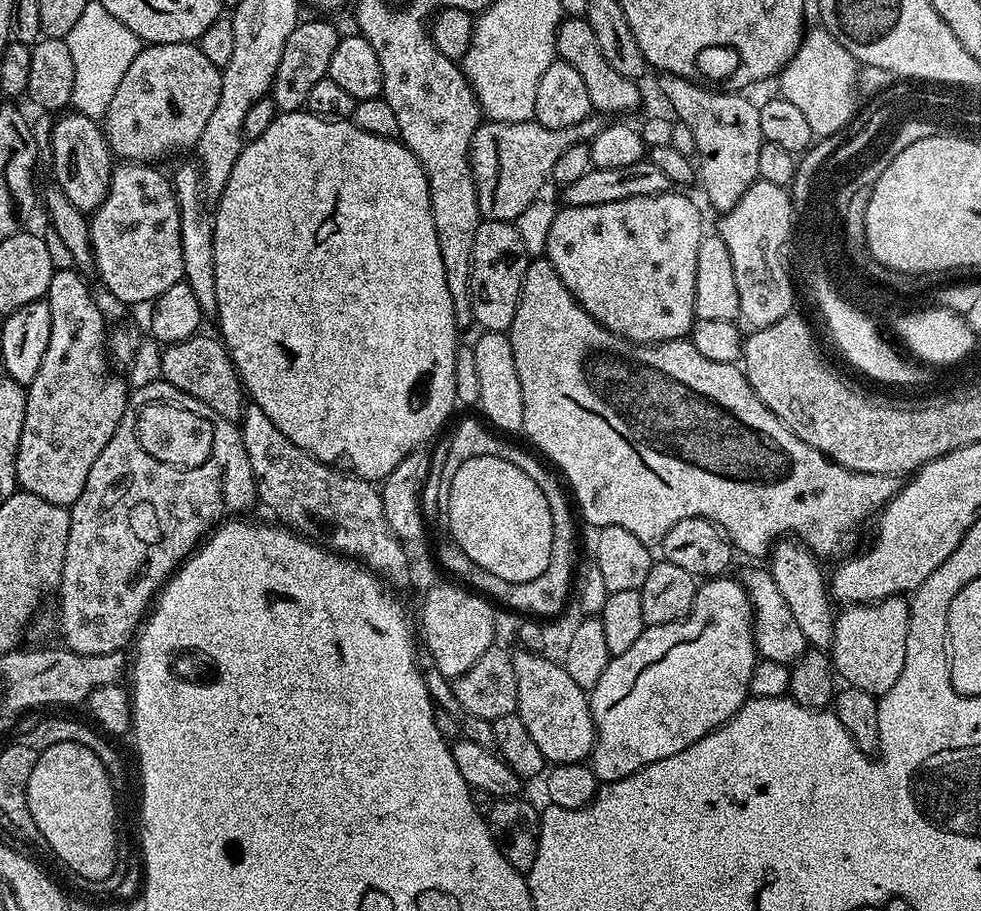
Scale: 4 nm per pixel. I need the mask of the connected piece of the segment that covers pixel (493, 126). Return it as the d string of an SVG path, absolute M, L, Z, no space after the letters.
M596 114L562 130L542 126L535 118L526 122L482 122L474 130L468 151L481 217L514 222L532 202L541 199L540 191L544 183L552 180L554 162L558 162L559 156L570 146L593 140L601 127L601 117Z

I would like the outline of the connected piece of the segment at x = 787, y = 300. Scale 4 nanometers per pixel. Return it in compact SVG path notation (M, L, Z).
M756 179L738 198L730 211L719 217L718 235L730 250L730 263L734 265L734 283L738 285L738 306L745 325L753 329L765 328L786 313L793 311L792 301L798 293L794 288L788 291L784 273L780 271L778 253L781 240L788 228L788 215L793 210L793 199L788 188L774 186L774 182Z

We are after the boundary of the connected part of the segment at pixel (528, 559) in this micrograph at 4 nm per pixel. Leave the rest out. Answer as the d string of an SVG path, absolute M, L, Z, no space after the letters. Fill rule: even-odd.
M475 456L462 462L453 478L449 492L449 506L446 517L451 539L482 570L506 577L506 580L526 580L536 576L548 561L550 509L542 490L536 482L518 470L514 462L506 462L502 456Z

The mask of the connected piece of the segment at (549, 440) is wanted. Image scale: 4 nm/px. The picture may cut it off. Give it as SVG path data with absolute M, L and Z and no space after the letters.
M547 258L529 259L526 274L522 278L514 322L509 326L507 333L510 338L510 346L514 346L514 366L518 370L518 382L522 382L523 435L528 435L529 442L527 441L527 443L537 453L542 454L545 461L553 460L560 467L559 475L566 481L567 487L574 497L575 507L578 512L578 507L580 507L581 514L590 523L596 524L597 529L606 526L622 526L622 530L630 530L630 534L634 534L634 538L652 546L668 533L670 526L674 526L674 522L682 522L682 518L701 516L724 531L725 536L732 541L732 547L737 553L745 552L748 556L767 557L777 540L791 534L800 543L807 546L813 556L817 558L825 558L824 556L844 558L857 547L857 545L855 546L856 527L863 520L871 521L885 504L892 501L892 497L898 491L897 477L886 474L862 474L854 470L846 470L842 466L832 463L818 450L814 450L814 446L802 442L802 438L798 438L798 434L791 432L762 403L758 394L754 394L750 382L736 364L710 362L710 358L698 354L691 339L663 340L660 344L634 344L632 341L623 340L618 334L606 330L593 316L586 314L586 310L575 300L572 292L566 290L562 278L558 278L554 266Z

